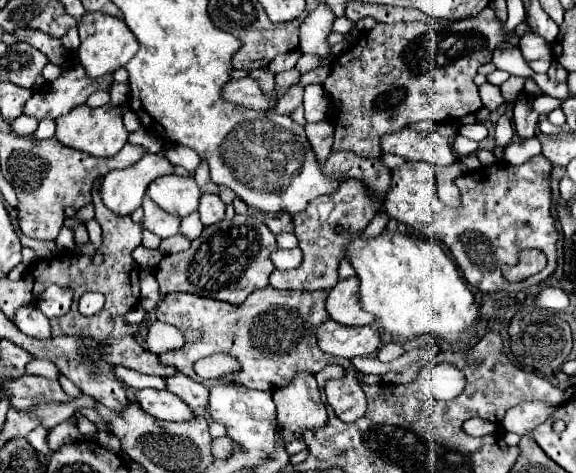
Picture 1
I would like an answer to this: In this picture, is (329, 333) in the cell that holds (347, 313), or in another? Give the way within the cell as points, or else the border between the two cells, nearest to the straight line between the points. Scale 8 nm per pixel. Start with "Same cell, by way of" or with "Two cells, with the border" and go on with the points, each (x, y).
Two cells, with the border (329, 319), (332, 319), (334, 322), (339, 322), (344, 326), (353, 327), (375, 324)

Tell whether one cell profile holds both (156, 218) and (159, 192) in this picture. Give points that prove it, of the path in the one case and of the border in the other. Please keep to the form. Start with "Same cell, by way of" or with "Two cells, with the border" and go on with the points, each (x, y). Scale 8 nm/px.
Two cells, with the border (146, 196), (150, 197), (162, 210), (165, 210), (170, 214), (175, 214), (176, 216), (181, 217)

